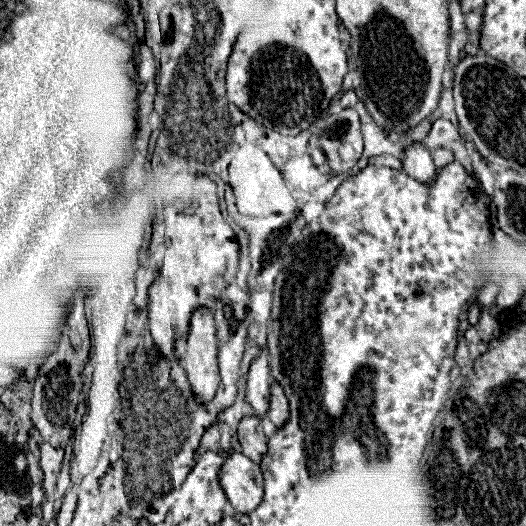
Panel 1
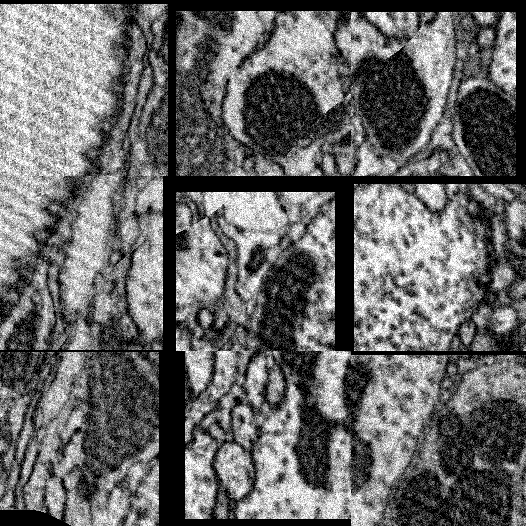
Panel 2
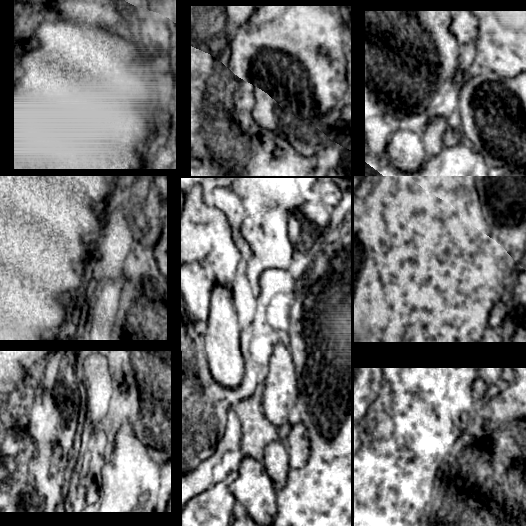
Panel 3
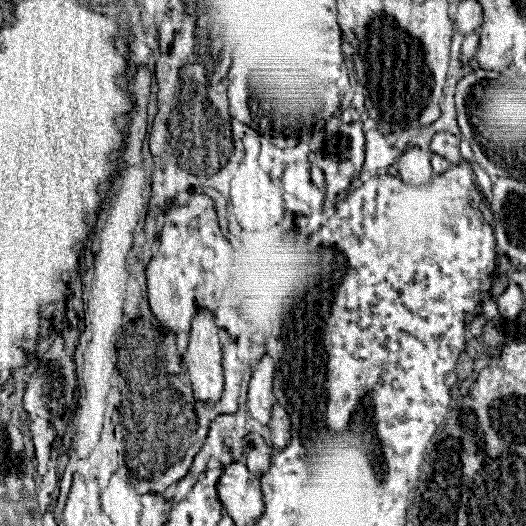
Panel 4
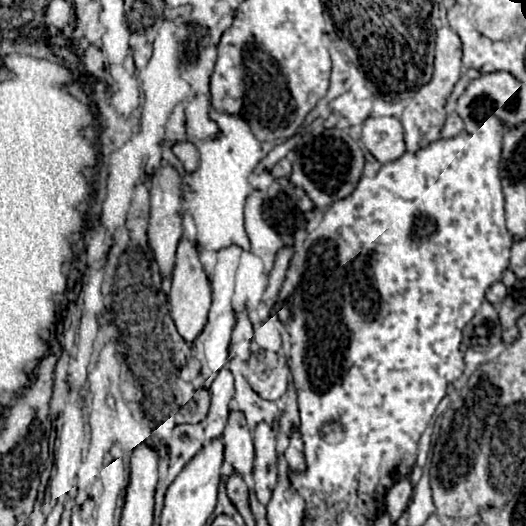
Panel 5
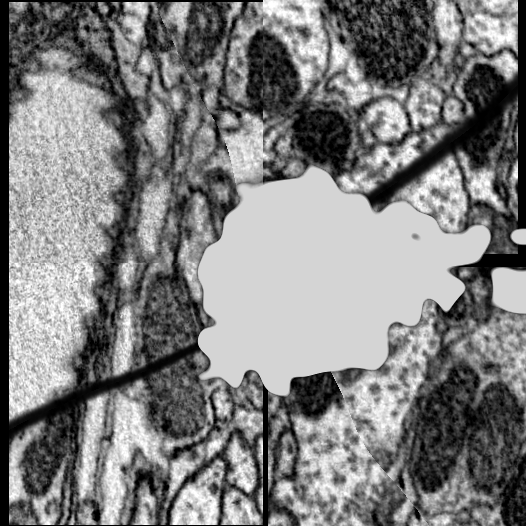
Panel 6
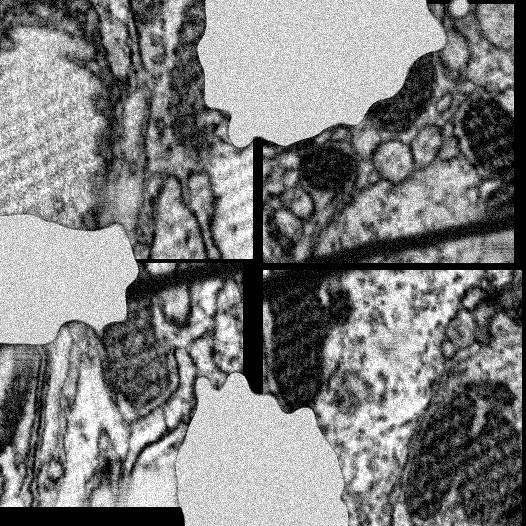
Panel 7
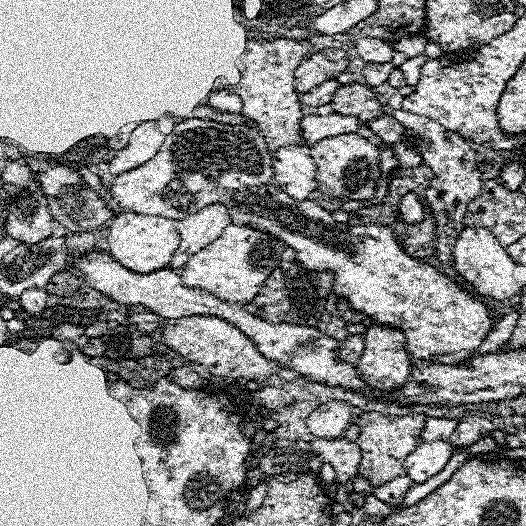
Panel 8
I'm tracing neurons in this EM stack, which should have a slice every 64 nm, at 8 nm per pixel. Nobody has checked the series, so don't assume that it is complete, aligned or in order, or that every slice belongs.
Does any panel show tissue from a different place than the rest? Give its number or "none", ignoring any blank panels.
8

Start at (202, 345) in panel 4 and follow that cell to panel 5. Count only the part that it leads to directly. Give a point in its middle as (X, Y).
(192, 293)

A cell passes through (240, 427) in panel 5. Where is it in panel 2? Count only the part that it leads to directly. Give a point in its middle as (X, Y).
(234, 467)

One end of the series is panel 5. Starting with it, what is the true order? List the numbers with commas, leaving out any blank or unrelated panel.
5, 6, 7, 3, 4, 1, 2

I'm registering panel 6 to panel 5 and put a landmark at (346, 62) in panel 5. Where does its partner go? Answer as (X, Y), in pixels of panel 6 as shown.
(342, 36)

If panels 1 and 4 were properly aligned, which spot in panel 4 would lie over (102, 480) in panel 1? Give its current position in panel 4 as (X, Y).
(100, 464)

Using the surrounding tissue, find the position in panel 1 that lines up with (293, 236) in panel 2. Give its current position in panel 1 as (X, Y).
(308, 222)

